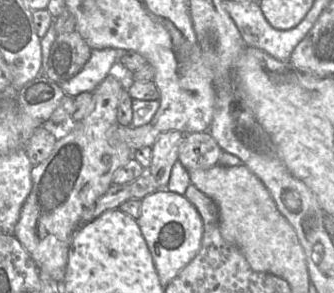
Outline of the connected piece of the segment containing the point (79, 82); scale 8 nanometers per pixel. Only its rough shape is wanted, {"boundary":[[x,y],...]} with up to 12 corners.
{"boundary":[[92,50],[82,70],[60,84],[72,98],[93,92],[110,74],[121,51]]}

